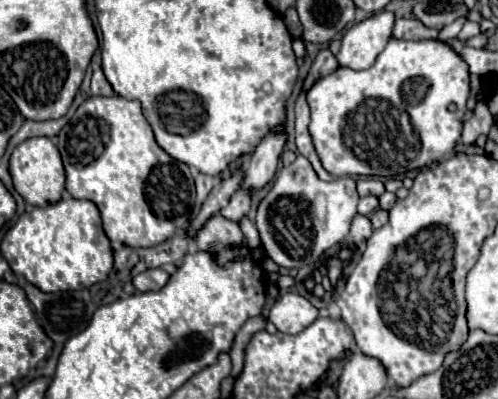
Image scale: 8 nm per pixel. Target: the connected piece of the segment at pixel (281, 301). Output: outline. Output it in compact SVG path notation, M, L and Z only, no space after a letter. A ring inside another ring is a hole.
M288 291L276 299L268 319L282 333L300 333L318 317L318 309L294 291Z

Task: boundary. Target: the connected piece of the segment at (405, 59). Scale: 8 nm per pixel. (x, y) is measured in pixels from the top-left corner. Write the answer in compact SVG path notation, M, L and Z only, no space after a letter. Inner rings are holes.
M390 39L386 49L378 55L376 63L370 69L364 71L354 71L348 67L338 67L332 75L320 79L310 91L308 91L308 105L310 105L310 137L312 143L316 147L316 153L324 165L324 169L334 175L334 177L354 177L354 175L378 175L378 177L394 177L394 175L402 175L406 171L412 169L420 169L426 167L438 159L442 159L444 155L452 153L454 145L460 139L460 131L462 131L462 117L466 113L466 101L470 97L470 77L468 77L468 65L462 61L462 57L448 47L446 43L438 41L438 39L428 39L428 41L400 41L400 39ZM454 103L458 109L456 113L448 111L448 105Z

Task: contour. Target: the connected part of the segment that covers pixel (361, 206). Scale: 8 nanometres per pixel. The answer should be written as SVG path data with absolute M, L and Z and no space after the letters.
M374 195L362 197L360 203L358 203L358 213L360 213L360 215L370 215L370 213L376 211L376 209L378 209L378 199L376 199Z

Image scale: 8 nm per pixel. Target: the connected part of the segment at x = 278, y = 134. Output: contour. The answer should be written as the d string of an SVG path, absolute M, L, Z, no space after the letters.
M276 125L276 129L272 129L272 133L268 133L268 137L260 141L260 145L254 149L250 165L244 169L244 185L248 189L262 189L264 185L268 185L278 169L280 153L286 145L286 139L286 127Z

